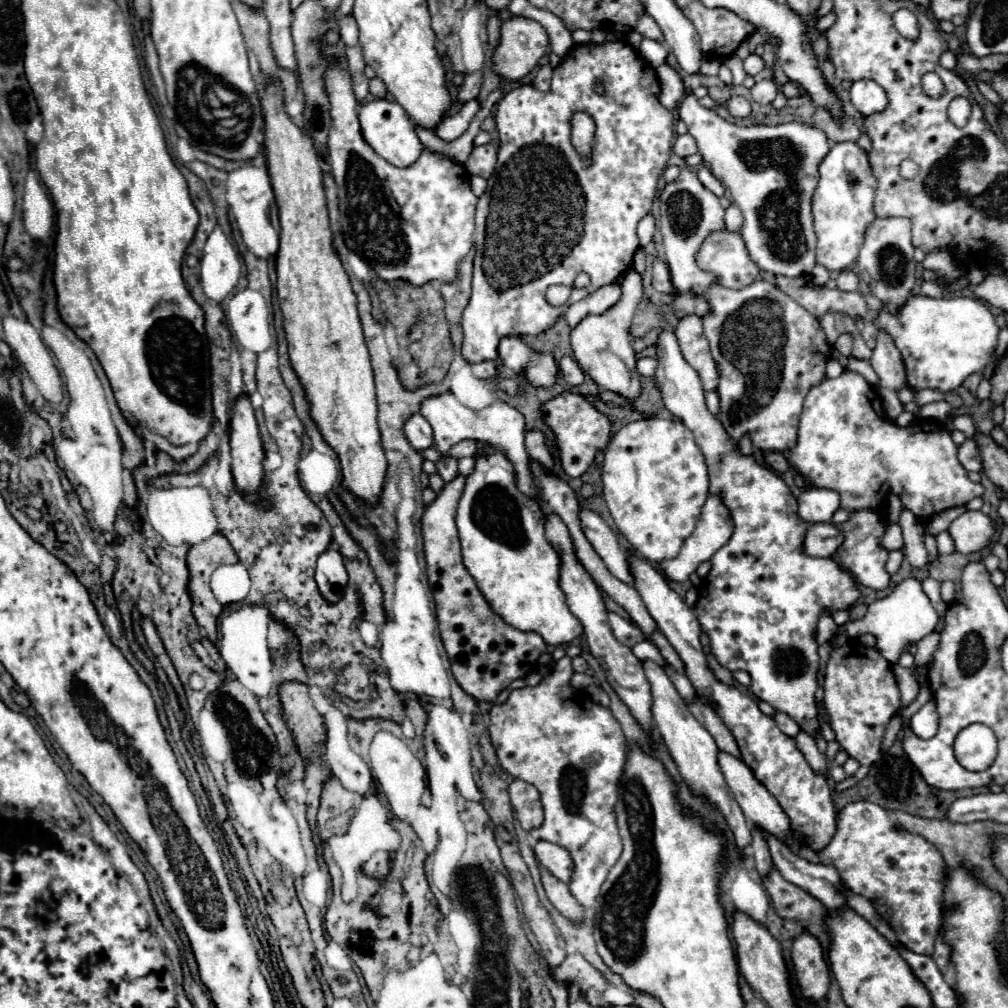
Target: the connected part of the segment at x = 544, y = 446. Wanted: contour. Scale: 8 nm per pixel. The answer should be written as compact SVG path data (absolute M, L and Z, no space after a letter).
M528 430L526 432L526 450L546 472L554 474L554 458L548 448L548 436L542 430Z

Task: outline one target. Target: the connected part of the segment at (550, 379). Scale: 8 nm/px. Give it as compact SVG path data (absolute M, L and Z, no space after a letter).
M518 336L502 338L498 354L508 370L520 374L528 384L536 388L550 388L558 380L558 366L554 356L534 352Z

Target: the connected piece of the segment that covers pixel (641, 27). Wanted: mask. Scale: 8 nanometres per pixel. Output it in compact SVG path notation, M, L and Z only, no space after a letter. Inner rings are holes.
M644 14L644 16L638 20L638 24L636 24L634 30L640 32L644 38L652 38L652 40L664 44L664 34L660 32L660 26L658 26L656 20L652 20L652 16L648 16L648 14Z

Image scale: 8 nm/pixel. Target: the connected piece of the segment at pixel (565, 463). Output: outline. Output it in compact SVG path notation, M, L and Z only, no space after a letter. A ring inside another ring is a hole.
M564 392L552 398L550 402L544 404L542 408L546 424L552 428L556 434L556 442L560 448L560 460L564 472L570 476L570 472L586 472L588 466L592 464L596 452L604 448L610 440L610 422L604 414L600 414L594 406L590 406L588 400L584 400L578 394Z

